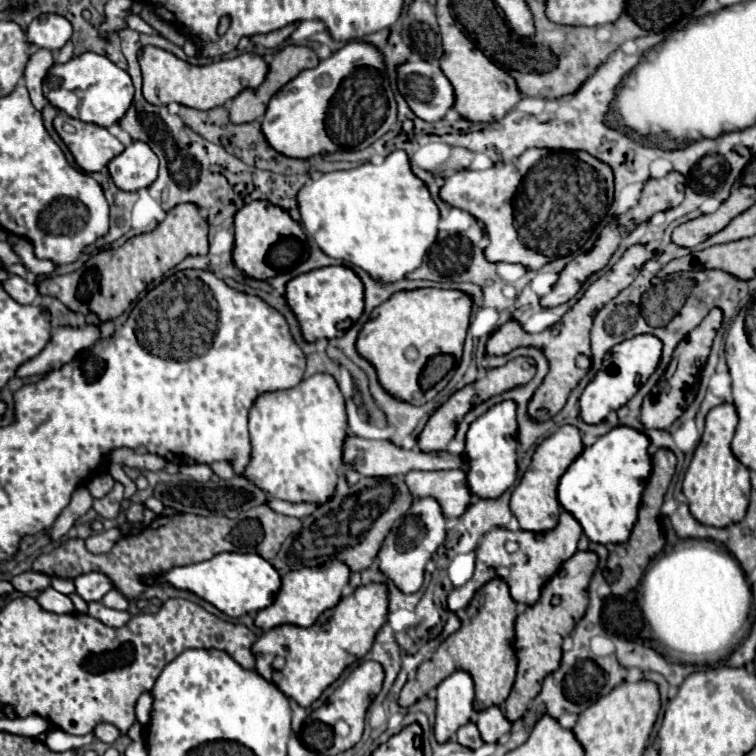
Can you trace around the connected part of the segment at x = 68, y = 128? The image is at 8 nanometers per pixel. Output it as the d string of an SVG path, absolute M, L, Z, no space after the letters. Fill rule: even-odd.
M60 112L54 118L54 128L72 152L76 164L88 174L100 172L114 156L124 152L122 142L106 128L70 118L68 114Z

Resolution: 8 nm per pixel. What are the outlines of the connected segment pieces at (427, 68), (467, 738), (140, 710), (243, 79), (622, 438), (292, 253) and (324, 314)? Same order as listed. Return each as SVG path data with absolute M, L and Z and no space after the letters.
M408 60L398 68L398 74L398 90L418 118L438 122L454 106L454 88L438 62Z
M474 722L464 724L464 726L456 732L456 740L458 740L462 746L468 746L468 748L472 748L472 750L476 750L476 748L482 746L482 738L480 738L480 732L478 732L478 728L476 728Z
M144 692L144 696L140 696L136 704L136 718L142 726L146 726L150 722L150 716L152 716L152 692Z
M156 46L142 48L140 68L144 78L142 92L150 104L166 106L170 102L178 102L196 110L210 110L216 106L224 106L226 102L236 98L242 90L258 88L268 74L268 64L264 62L264 58L252 52L244 52L236 58L222 58L204 66L196 66Z
M616 426L600 436L594 446L574 460L574 464L560 478L558 500L580 522L584 534L600 544L618 544L630 538L632 526L638 518L644 484L652 472L648 454L650 438L628 426Z
M254 200L236 212L236 242L234 264L250 278L266 280L282 272L290 272L298 262L308 260L310 246L300 222L292 220L284 208L276 208L266 200Z
M326 266L306 274L296 276L286 286L286 300L288 306L294 310L296 318L300 320L302 334L308 342L318 338L336 338L340 336L338 324L344 320L356 322L364 312L364 284L356 276L356 272L348 266Z

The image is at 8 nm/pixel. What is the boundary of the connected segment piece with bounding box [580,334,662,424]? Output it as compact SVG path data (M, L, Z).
M640 334L640 336L634 336L634 338L624 340L622 344L614 346L606 354L606 358L610 358L606 368L600 368L600 372L594 376L594 380L582 392L580 414L582 414L584 422L600 424L610 412L620 410L640 390L640 386L654 374L656 366L660 364L660 356L662 356L662 344L652 334Z

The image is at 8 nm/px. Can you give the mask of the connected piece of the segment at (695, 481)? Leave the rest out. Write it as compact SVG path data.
M720 404L712 408L706 416L706 428L704 428L702 440L684 476L682 492L688 500L690 512L700 524L706 524L706 526L724 528L728 524L740 522L746 516L752 489L751 471L744 464L740 464L730 450L736 424L738 424L738 414L734 404Z

